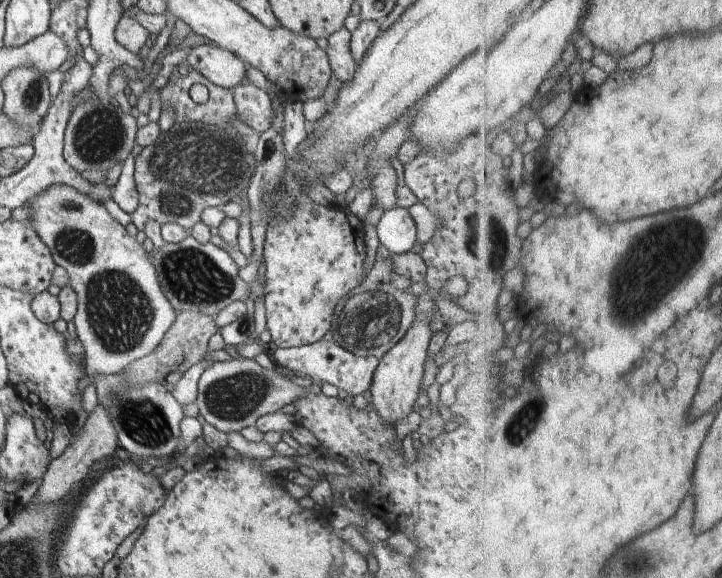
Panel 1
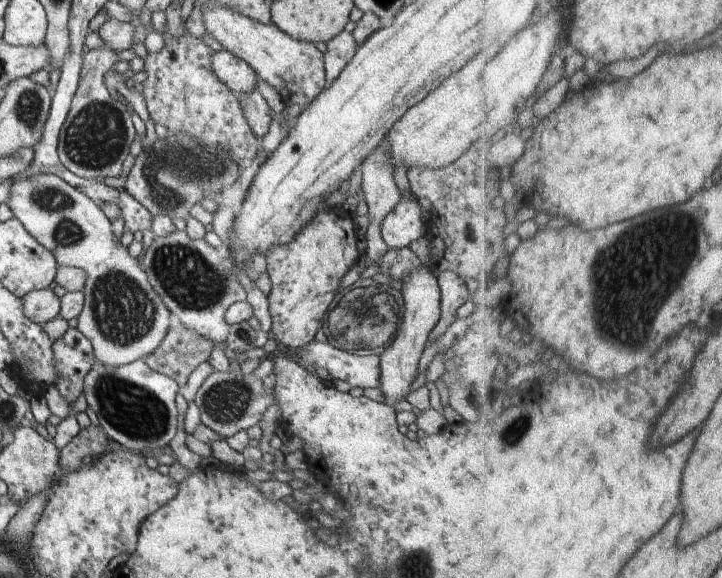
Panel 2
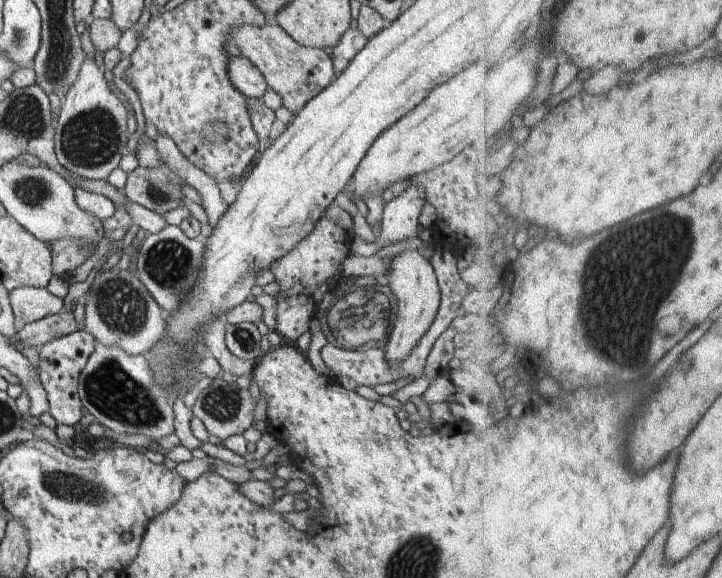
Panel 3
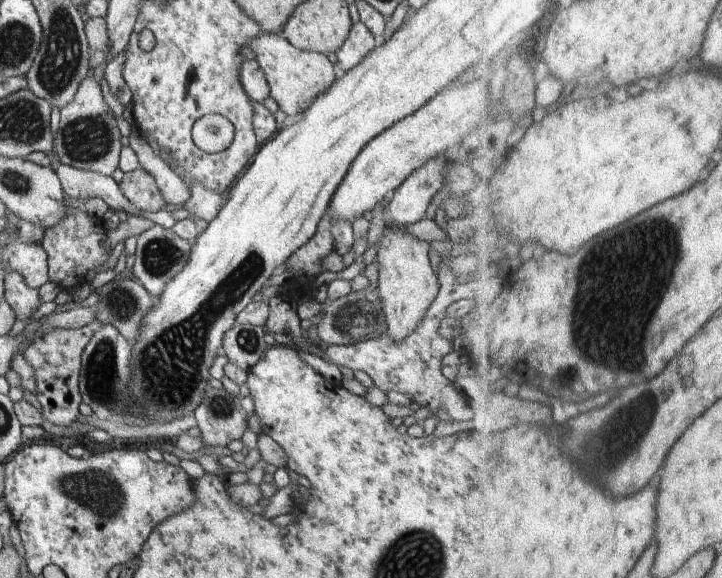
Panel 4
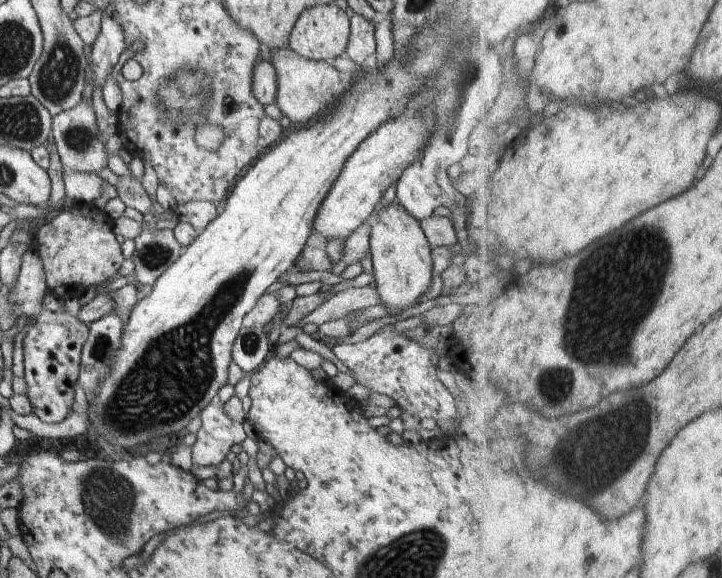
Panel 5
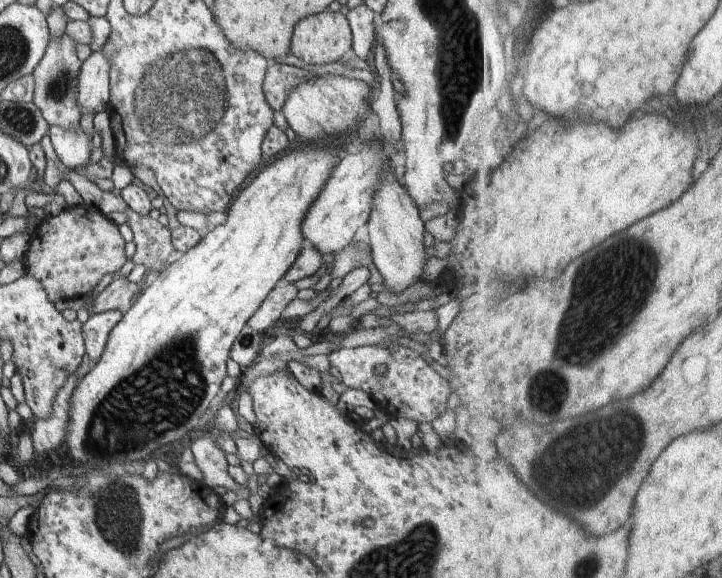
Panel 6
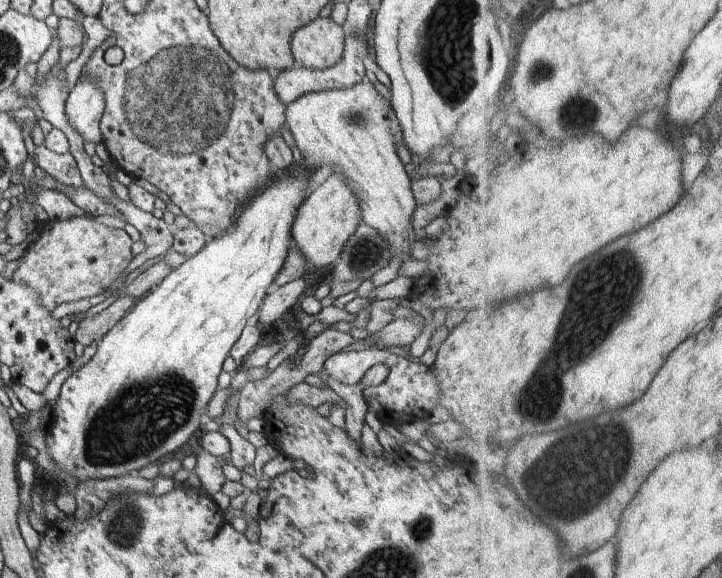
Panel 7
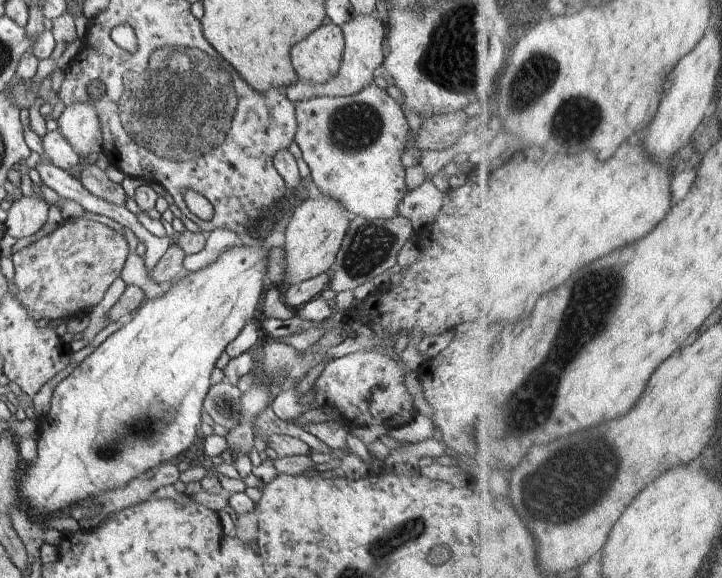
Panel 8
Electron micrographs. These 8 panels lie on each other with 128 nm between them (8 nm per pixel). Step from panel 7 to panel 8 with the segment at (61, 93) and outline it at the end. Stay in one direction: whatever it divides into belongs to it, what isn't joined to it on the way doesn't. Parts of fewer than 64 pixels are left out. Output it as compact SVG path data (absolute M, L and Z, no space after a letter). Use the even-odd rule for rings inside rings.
M80 156L77 161L82 166L79 182L94 196L104 198L106 202L116 204L116 206L125 206L125 192L121 184L111 182L106 172L96 164L85 162L86 156Z

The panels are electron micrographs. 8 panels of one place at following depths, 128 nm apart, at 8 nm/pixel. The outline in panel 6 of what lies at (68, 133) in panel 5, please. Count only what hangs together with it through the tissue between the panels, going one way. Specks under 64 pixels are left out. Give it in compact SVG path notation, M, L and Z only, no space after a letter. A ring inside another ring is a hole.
M50 125L48 134L58 158L68 169L82 170L90 165L92 137L88 136L80 125L76 130Z

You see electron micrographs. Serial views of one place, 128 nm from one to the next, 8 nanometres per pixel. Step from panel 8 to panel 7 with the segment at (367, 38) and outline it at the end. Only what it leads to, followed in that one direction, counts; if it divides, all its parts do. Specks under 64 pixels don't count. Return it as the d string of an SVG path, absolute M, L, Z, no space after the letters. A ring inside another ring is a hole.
M347 30L344 54L337 64L330 66L330 68L326 68L325 70L311 70L303 67L280 70L274 81L274 92L276 92L276 96L278 96L285 105L288 105L290 102L296 100L296 98L308 94L308 92L341 90L342 88L350 88L350 86L355 86L356 84L365 81L367 71L364 67L364 58L368 55L367 46L366 36L352 34Z

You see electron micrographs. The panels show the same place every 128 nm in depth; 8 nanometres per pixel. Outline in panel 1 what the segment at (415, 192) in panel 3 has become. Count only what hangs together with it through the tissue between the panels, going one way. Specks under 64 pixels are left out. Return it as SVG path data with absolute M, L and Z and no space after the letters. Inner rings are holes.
M396 205L384 211L376 227L381 245L392 255L417 249L417 226L407 208Z

